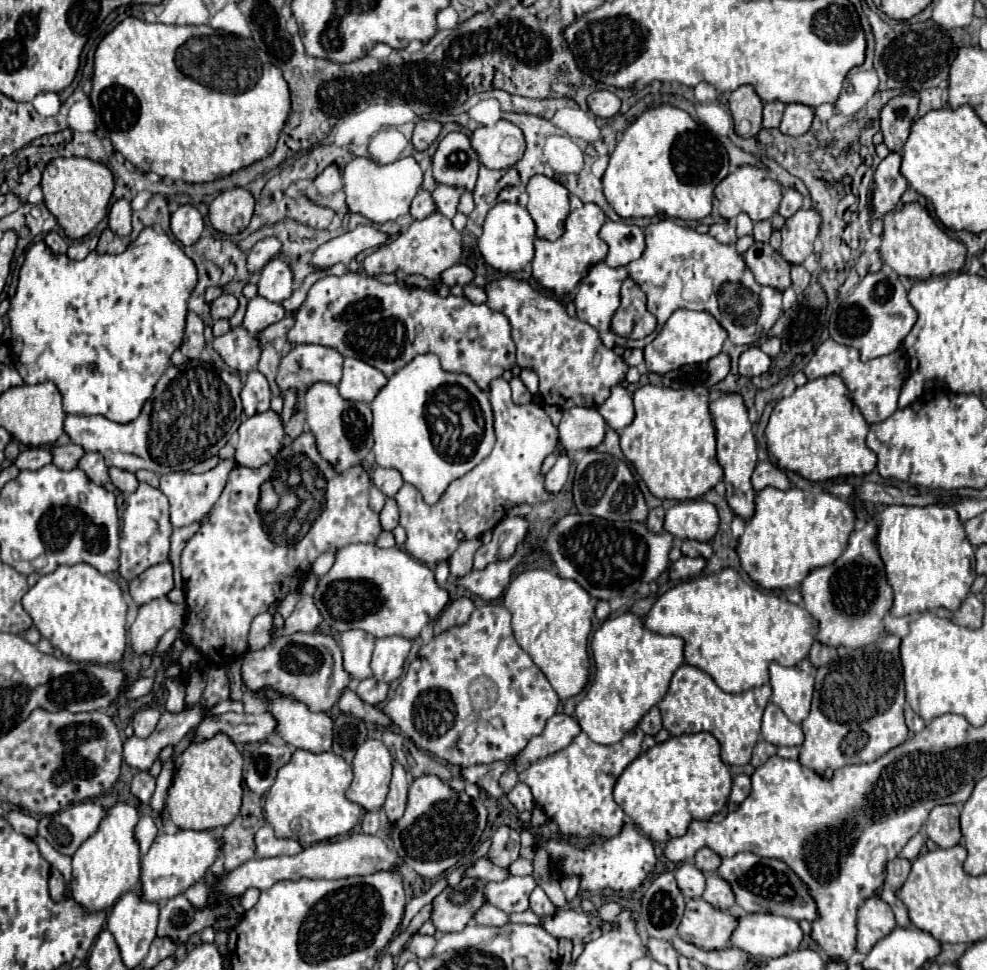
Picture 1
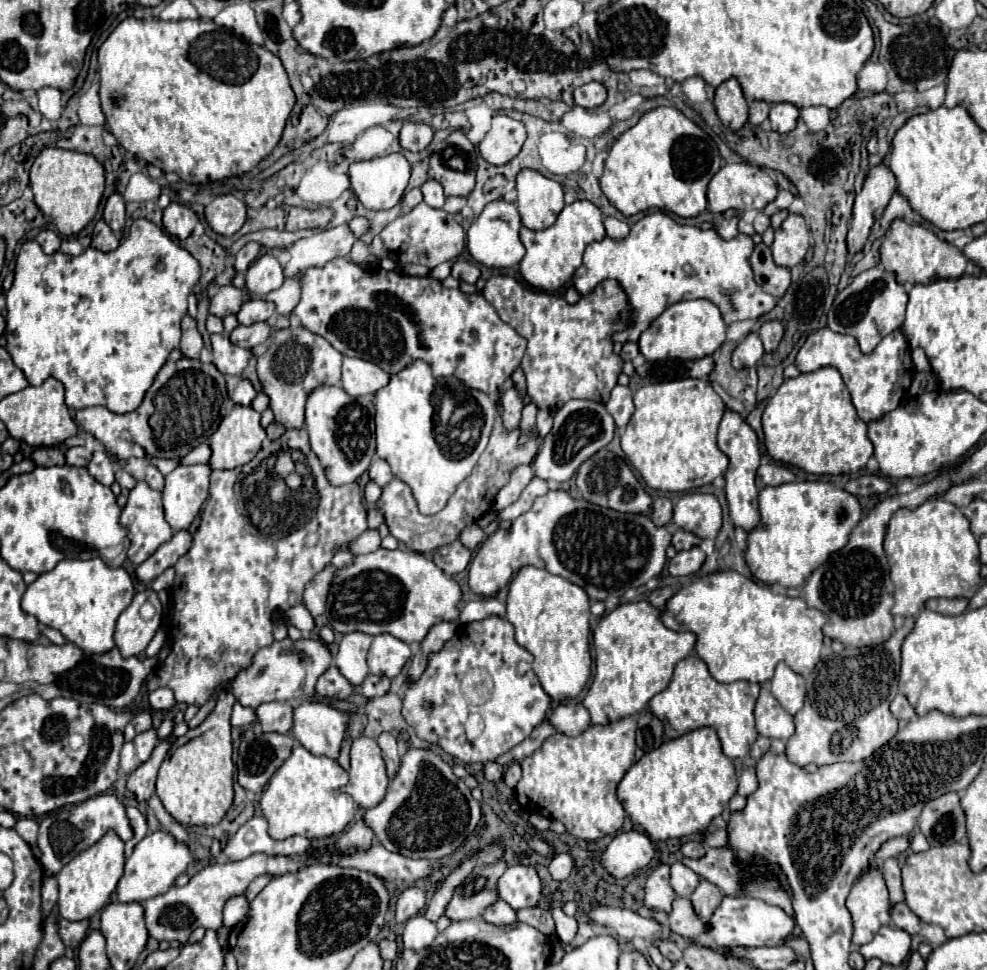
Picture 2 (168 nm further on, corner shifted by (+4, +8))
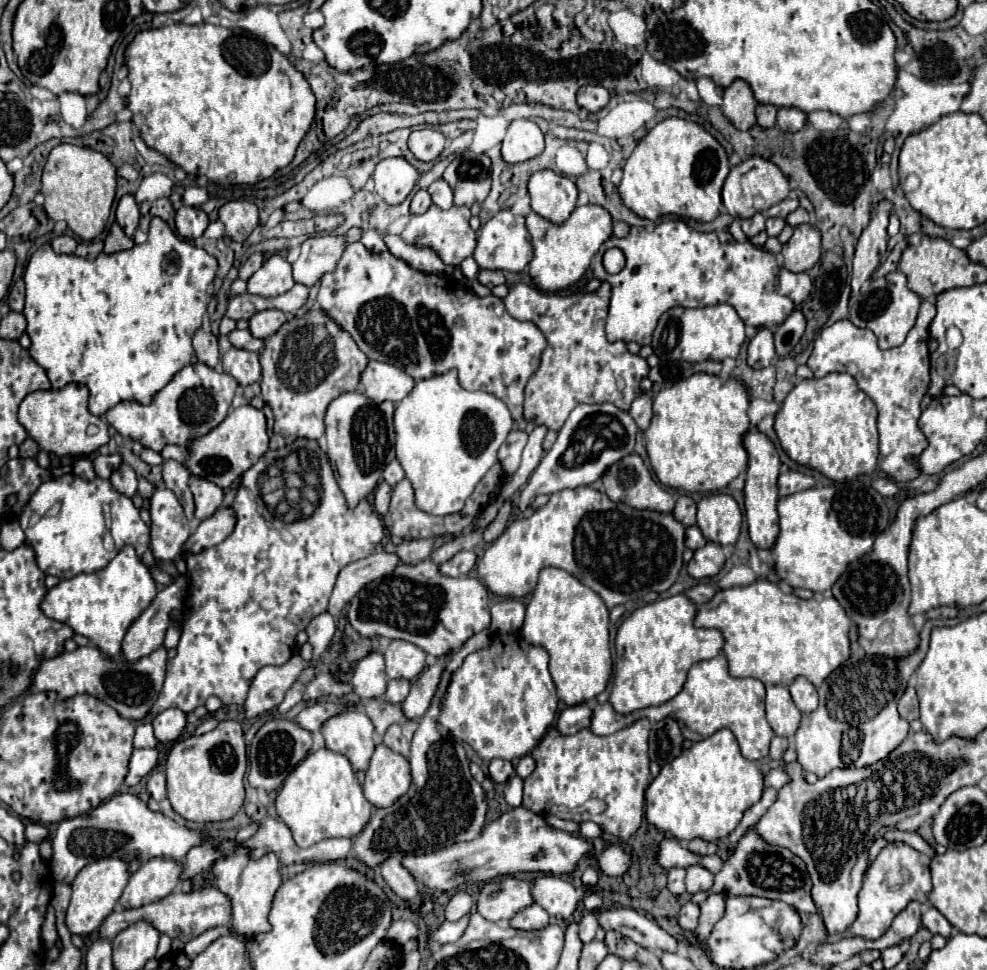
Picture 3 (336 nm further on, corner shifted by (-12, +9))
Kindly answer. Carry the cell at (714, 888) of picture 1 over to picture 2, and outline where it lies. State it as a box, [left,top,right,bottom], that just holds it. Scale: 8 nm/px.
[690,880,722,920]

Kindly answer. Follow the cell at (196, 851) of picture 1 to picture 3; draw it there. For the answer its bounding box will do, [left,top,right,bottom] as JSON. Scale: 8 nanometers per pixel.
[120,859,182,909]

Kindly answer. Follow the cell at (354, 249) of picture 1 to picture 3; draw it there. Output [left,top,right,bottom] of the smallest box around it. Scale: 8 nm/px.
[292,235,344,287]

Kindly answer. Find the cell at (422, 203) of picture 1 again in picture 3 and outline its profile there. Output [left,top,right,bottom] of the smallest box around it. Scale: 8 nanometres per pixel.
[410,189,432,215]

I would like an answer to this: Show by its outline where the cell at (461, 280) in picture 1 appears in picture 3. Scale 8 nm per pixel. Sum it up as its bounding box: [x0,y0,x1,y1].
[478,269,506,287]

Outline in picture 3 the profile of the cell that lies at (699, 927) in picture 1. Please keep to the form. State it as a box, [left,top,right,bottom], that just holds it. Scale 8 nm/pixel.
[678,901,700,931]

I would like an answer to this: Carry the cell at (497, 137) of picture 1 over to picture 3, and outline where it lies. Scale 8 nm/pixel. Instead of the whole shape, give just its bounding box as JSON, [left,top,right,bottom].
[502,119,544,163]

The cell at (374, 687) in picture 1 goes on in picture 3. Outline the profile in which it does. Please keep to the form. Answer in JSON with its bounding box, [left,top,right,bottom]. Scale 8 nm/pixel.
[386,679,410,703]

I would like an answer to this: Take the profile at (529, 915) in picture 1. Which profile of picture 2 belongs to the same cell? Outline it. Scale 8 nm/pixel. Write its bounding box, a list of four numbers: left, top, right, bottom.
[516,906,554,936]

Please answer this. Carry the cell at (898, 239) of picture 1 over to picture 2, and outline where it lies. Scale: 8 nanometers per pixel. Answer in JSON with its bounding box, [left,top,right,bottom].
[880,218,966,284]

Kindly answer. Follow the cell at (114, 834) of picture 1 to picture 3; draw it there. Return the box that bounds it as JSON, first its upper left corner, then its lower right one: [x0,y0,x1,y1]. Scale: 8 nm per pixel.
[66,857,128,937]

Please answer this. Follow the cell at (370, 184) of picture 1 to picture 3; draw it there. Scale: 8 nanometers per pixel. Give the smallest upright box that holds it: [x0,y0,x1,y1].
[374,157,420,205]

